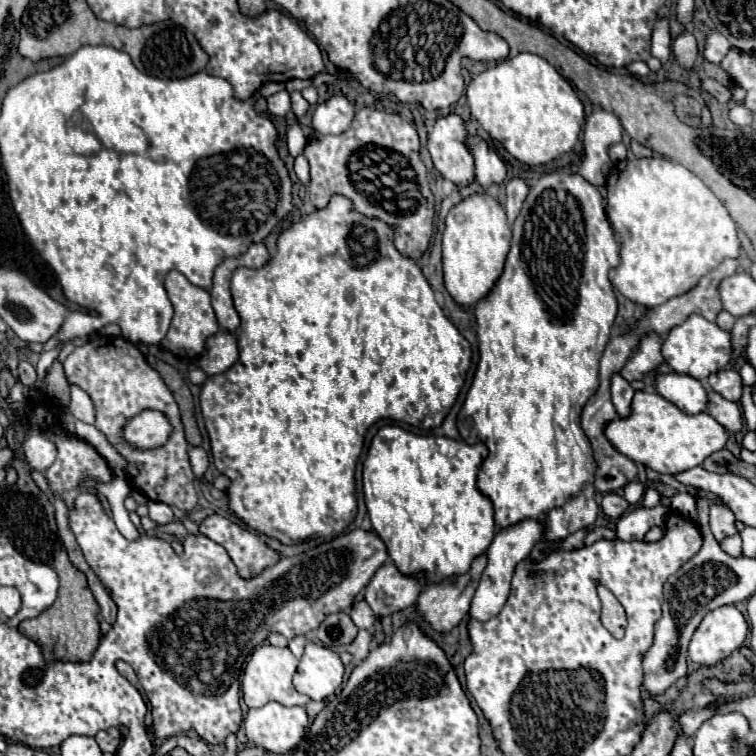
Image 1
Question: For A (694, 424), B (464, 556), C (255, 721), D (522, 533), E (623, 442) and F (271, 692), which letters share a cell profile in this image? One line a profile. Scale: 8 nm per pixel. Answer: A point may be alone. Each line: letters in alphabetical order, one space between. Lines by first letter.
A E
B
C
D
F

